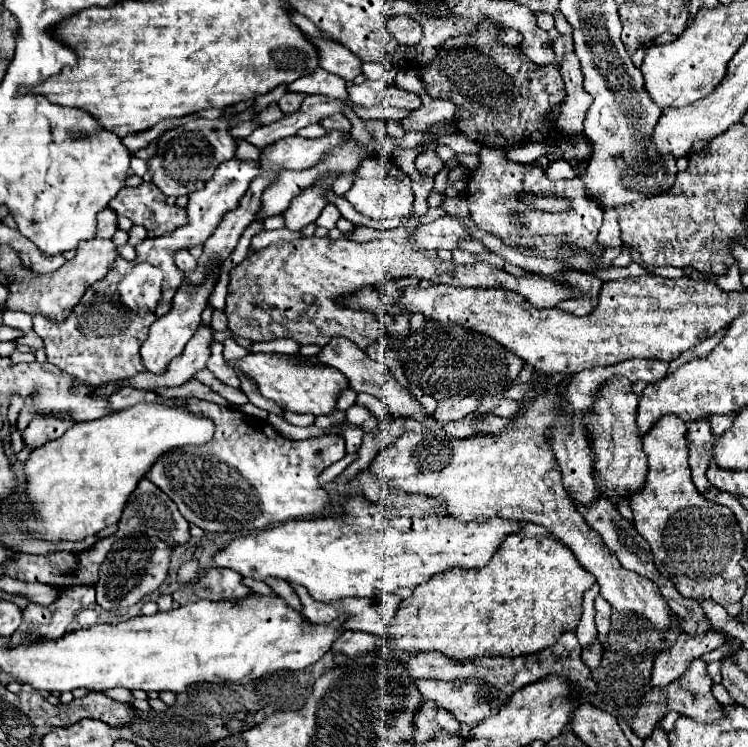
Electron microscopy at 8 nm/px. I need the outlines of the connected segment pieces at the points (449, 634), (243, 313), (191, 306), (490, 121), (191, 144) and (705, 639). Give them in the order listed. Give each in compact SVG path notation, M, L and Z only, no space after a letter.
M505 535L485 567L469 571L453 567L417 585L389 633L395 637L395 647L403 651L443 651L456 661L485 655L529 655L553 645L561 633L577 627L583 591L593 583L595 577L553 535Z
M347 235L339 239L331 237L301 237L295 241L279 241L273 243L253 255L249 255L243 263L239 263L235 269L229 273L229 287L227 287L227 305L225 305L225 315L227 315L227 329L233 331L239 337L251 339L251 341L273 341L279 337L289 337L301 345L315 343L315 345L325 345L329 343L331 337L347 337L353 343L361 345L365 349L367 345L381 343L385 339L385 329L381 321L369 313L369 311L353 311L347 309L339 303L335 303L337 297L345 293L353 293L361 287L367 285L381 285L385 281L397 279L397 277L417 277L417 279L429 279L431 283L447 283L453 287L503 287L509 291L517 291L523 295L533 307L555 307L559 301L575 297L577 293L569 289L567 285L559 285L555 281L549 281L543 275L535 277L513 277L503 269L497 269L495 265L489 263L475 263L475 265L457 265L457 263L445 263L439 257L429 259L419 253L413 253L401 245L397 245L391 239L381 239L381 241L369 241L361 243L357 247L357 241L347 239Z
M211 259L205 279L199 285L191 285L191 283L181 283L181 287L177 289L177 295L173 297L173 307L171 311L157 319L151 327L149 327L149 335L145 339L145 343L141 345L141 357L145 363L145 369L151 373L163 373L165 367L169 365L171 359L175 359L177 355L181 355L183 347L187 345L187 341L195 335L199 323L201 323L201 313L207 307L209 295L213 293L217 281L219 281L219 271L221 271L221 261L219 259Z
M481 23L479 31L469 39L449 39L449 43L443 43L437 59L433 59L433 63L429 63L421 75L425 91L429 91L431 97L453 101L459 107L455 115L459 131L481 145L513 149L529 141L543 141L557 131L547 123L547 115L555 109L555 105L565 101L565 83L559 65L535 65L521 55L519 49L503 45L497 39L497 33L499 31L493 27L493 23Z
M235 115L231 119L196 119L183 127L169 129L157 139L157 151L147 161L149 173L153 175L153 185L161 189L165 195L191 195L205 187L205 183L213 177L215 169L221 161L231 159L237 151L237 141L231 137L229 129L233 123L247 121L243 115Z
M719 629L707 633L695 633L695 635L681 633L671 649L665 649L657 655L651 675L651 685L653 687L669 685L671 681L683 675L683 671L689 667L693 659L699 659L701 655L721 647L725 643L723 639L725 635Z

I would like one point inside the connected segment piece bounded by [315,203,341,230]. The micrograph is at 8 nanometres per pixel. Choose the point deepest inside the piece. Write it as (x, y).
(329, 216)

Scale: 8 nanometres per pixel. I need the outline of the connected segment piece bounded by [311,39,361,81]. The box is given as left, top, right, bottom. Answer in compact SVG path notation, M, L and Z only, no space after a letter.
M311 39L319 45L321 55L321 67L329 73L335 73L343 77L345 81L353 81L361 73L361 59L353 55L347 47L341 47L339 43L327 41L327 39Z

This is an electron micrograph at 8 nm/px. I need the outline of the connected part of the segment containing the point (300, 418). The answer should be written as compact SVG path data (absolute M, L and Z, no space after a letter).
M285 411L281 417L283 417L287 423L297 425L297 427L309 427L309 425L313 425L313 421L315 421L313 415L293 415L293 413L289 413L289 411Z

